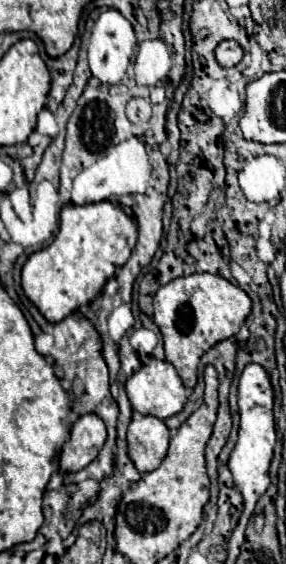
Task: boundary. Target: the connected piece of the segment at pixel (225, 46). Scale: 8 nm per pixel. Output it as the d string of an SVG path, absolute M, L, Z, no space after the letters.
M223 40L217 48L215 48L215 58L221 66L231 68L235 64L241 62L243 58L243 48L235 42L235 40Z

